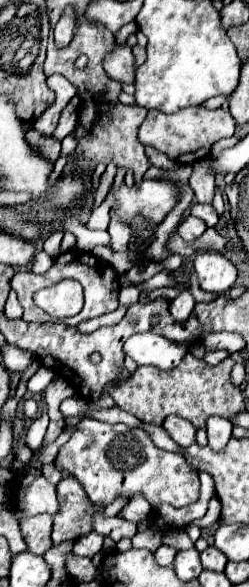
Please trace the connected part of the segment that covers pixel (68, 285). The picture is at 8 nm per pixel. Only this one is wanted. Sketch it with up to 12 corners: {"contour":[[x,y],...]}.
{"contour":[[64,279],[36,293],[36,305],[54,319],[82,309],[82,289]]}

